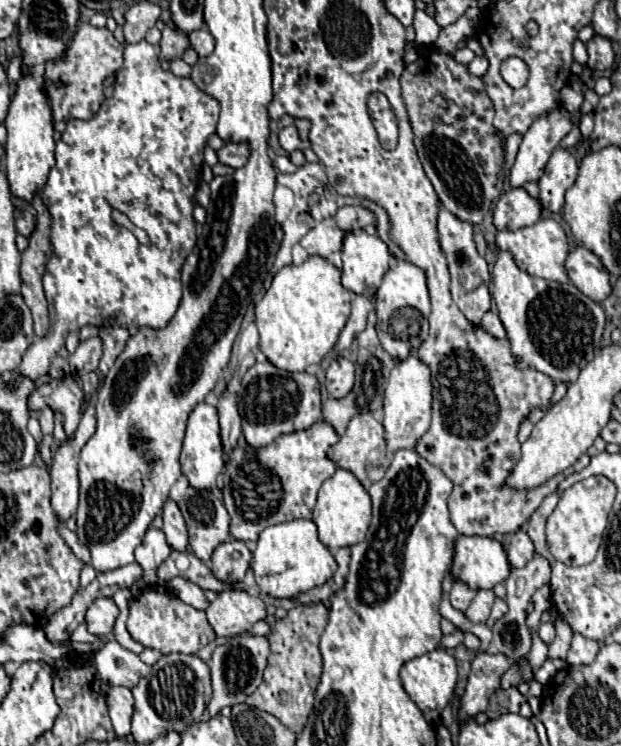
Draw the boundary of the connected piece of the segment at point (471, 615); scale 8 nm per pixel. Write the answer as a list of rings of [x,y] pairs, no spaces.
[[[478,591],[470,607],[468,607],[468,611],[466,611],[466,617],[472,623],[486,621],[488,615],[490,615],[490,609],[494,605],[494,599],[496,599],[496,595],[492,591]]]

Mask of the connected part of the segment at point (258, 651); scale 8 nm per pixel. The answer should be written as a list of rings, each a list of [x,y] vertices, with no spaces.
[[[238,635],[228,639],[228,643],[214,649],[210,659],[210,671],[212,671],[212,701],[208,703],[210,717],[216,717],[222,707],[232,707],[238,703],[244,703],[248,695],[252,695],[258,685],[262,683],[262,673],[266,667],[270,647],[268,637],[258,635]]]

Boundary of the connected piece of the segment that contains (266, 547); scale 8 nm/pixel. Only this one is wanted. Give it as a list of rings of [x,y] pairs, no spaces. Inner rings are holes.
[[[294,519],[266,527],[260,533],[258,547],[252,553],[250,569],[254,573],[256,585],[266,595],[274,599],[296,599],[300,593],[324,585],[336,571],[336,561],[332,553],[320,543],[316,525],[306,519]]]

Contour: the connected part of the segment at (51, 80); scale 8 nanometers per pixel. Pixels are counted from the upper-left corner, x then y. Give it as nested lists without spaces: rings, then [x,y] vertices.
[[[82,23],[72,37],[70,45],[66,47],[62,59],[54,59],[46,63],[44,71],[44,93],[48,95],[48,105],[52,111],[54,121],[68,121],[68,119],[92,119],[102,101],[102,83],[106,77],[114,75],[122,65],[124,45],[114,39],[114,35],[104,27],[92,27]]]

